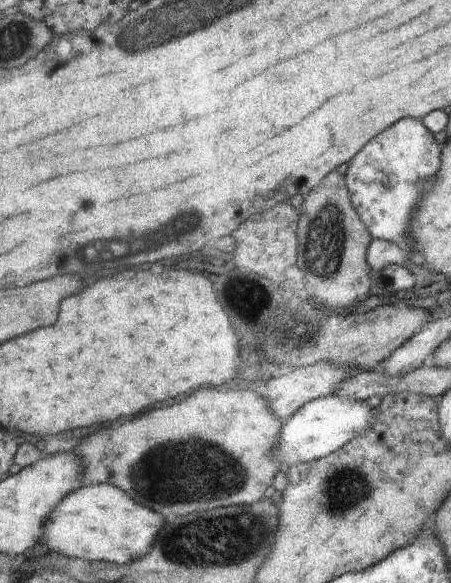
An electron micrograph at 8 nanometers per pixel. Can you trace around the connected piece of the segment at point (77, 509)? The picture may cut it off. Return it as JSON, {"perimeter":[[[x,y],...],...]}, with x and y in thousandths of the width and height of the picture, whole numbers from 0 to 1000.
{"perimeter":[[[222,828],[162,840],[162,846],[144,854],[133,873],[118,882],[118,892],[109,895],[106,909],[102,909],[100,919],[91,923],[89,931],[106,937],[102,952],[115,947],[184,962],[239,962],[288,969],[337,947],[341,933],[346,933],[346,919],[350,919],[359,902],[364,902],[364,889],[350,878],[341,878],[324,866],[308,863],[273,837],[244,828]]]}

